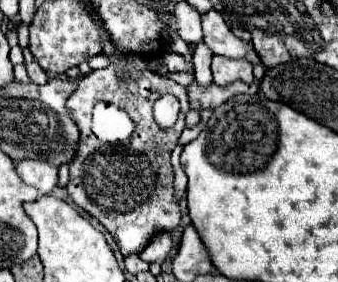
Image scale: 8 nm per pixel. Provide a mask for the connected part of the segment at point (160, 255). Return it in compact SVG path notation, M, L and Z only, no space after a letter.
M161 231L161 233L157 233L157 235L151 239L151 245L147 245L147 247L139 253L139 257L141 257L143 261L147 261L147 263L153 263L153 261L163 263L163 261L167 259L171 247L173 247L171 235Z

